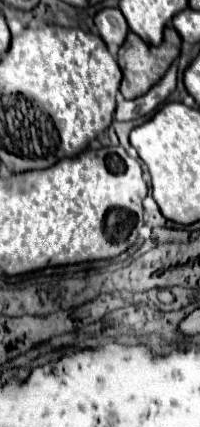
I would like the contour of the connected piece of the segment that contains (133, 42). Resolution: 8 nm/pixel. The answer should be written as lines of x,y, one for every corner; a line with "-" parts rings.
169,27
173,35
167,33
167,55
163,49
149,47
141,41
139,35
129,33
127,41
119,51
119,67
123,71
121,93
125,99
145,95
169,69
181,49
181,39
175,29

